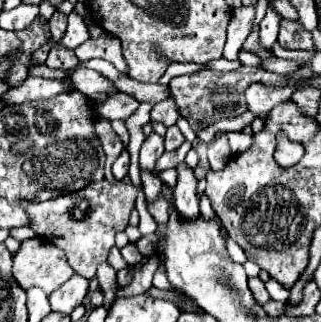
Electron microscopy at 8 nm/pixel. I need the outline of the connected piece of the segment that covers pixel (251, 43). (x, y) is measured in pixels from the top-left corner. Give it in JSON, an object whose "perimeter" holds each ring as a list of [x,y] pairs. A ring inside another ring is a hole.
{"perimeter":[[[255,26],[255,28],[251,30],[251,34],[247,36],[247,40],[245,40],[243,48],[245,48],[245,50],[251,50],[251,52],[259,56],[261,59],[267,59],[272,56],[271,51],[265,50],[265,48],[261,48],[260,46],[259,30],[257,30],[257,26]]]}

